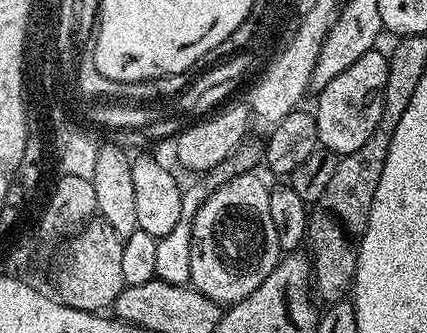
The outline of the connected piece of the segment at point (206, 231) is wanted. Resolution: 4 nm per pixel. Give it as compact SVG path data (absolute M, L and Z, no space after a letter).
M247 172L225 179L204 200L192 224L189 285L222 308L252 296L280 259L276 224L272 224L272 208L268 208L270 186L256 175Z

